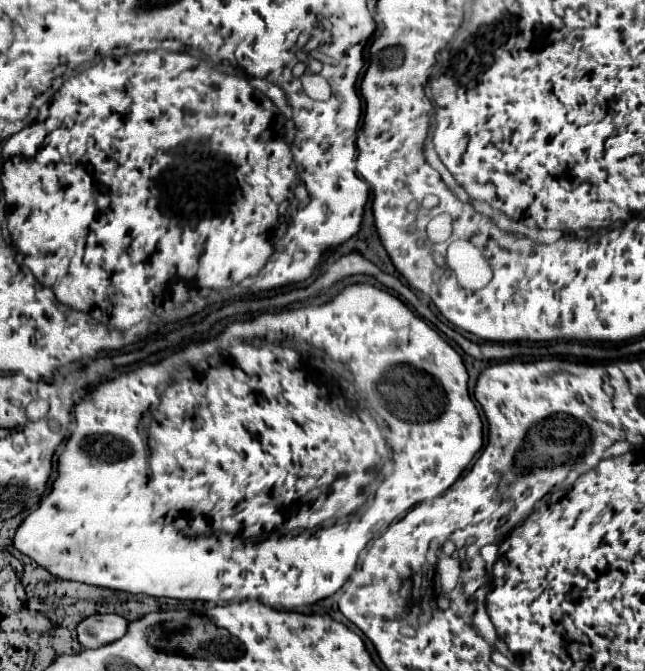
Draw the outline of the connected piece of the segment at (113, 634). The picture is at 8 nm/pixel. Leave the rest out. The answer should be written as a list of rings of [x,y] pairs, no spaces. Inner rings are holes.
[[[91,615],[77,625],[77,639],[83,647],[95,649],[121,639],[127,631],[127,625],[129,621],[119,615]]]

